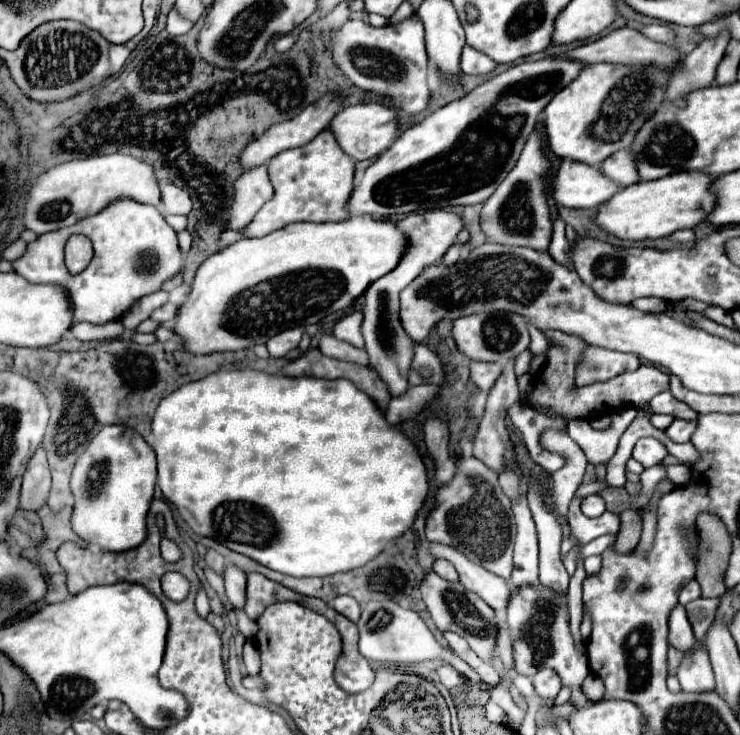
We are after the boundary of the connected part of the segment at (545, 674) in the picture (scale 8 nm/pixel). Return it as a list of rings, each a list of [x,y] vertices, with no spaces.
[[[540,669],[534,675],[534,687],[536,687],[538,695],[548,697],[548,699],[556,699],[558,691],[562,689],[562,681],[560,681],[560,677],[558,677],[556,671],[552,671],[552,669]]]

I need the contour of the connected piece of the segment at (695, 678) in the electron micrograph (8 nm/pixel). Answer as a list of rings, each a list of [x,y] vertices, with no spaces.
[[[692,649],[684,655],[678,673],[676,673],[680,687],[684,691],[692,693],[702,693],[702,691],[712,691],[714,689],[714,671],[708,659],[706,649]]]

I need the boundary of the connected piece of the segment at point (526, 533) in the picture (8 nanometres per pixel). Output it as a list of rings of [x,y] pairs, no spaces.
[[[524,495],[518,501],[512,501],[512,511],[516,517],[518,535],[514,545],[514,571],[510,583],[514,587],[528,585],[528,583],[536,585],[538,583],[538,539],[536,539],[534,519]]]

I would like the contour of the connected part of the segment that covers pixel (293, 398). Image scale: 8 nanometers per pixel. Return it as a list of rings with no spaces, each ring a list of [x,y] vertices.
[[[220,369],[200,381],[186,383],[178,387],[176,393],[164,397],[152,417],[152,435],[156,439],[154,451],[158,455],[158,487],[162,489],[163,497],[176,507],[180,517],[190,525],[190,529],[202,537],[214,539],[230,551],[258,561],[268,569],[288,573],[292,577],[324,577],[366,565],[390,541],[412,527],[428,493],[428,477],[416,445],[408,441],[402,431],[386,423],[382,411],[368,395],[344,379],[328,381],[314,377],[280,377],[254,369]]]

